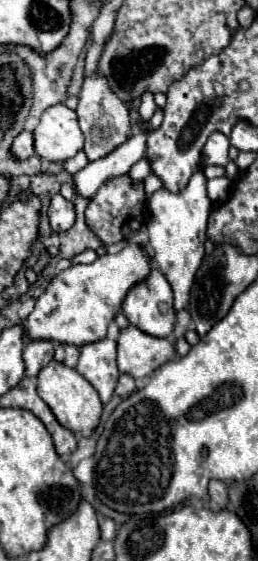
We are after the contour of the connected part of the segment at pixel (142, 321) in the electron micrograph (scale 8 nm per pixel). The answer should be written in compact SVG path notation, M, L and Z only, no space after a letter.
M151 263L151 271L145 281L139 281L137 285L133 285L125 299L123 299L123 313L129 319L131 325L139 327L141 331L153 335L153 337L169 337L173 333L173 325L175 325L175 309L173 309L173 291L171 285L167 283L167 279L163 277L163 273L159 269L153 267Z

